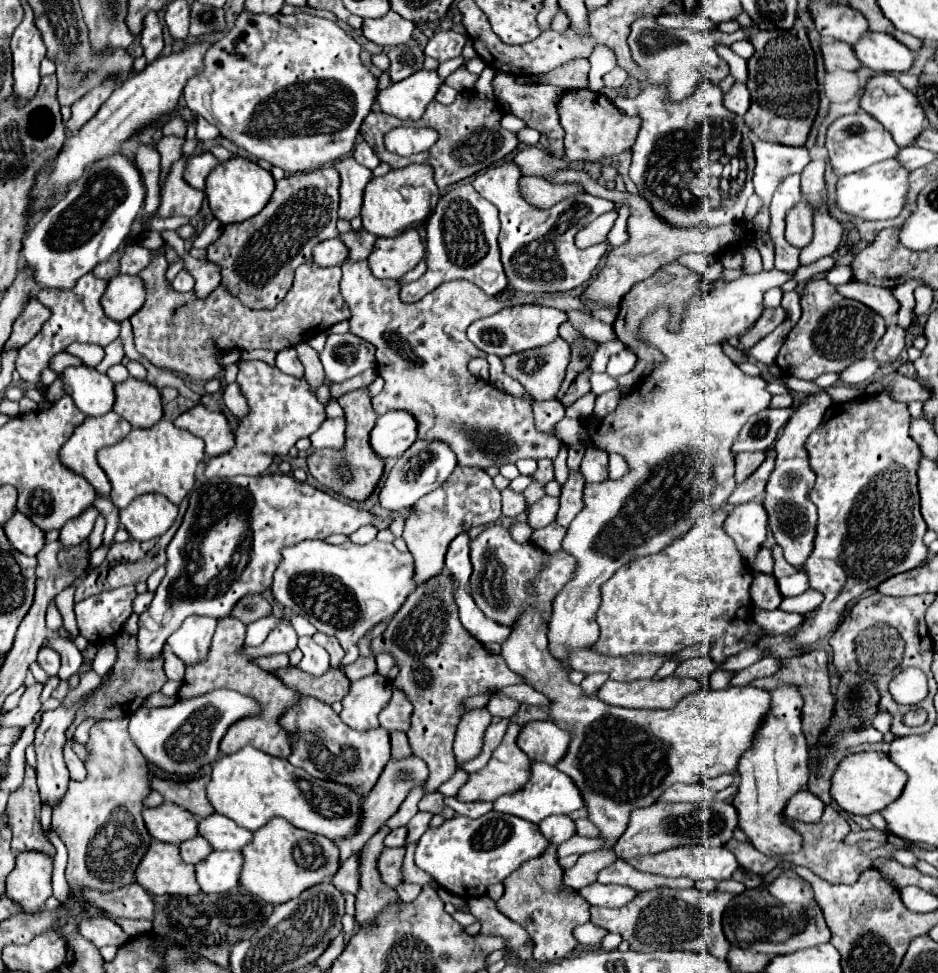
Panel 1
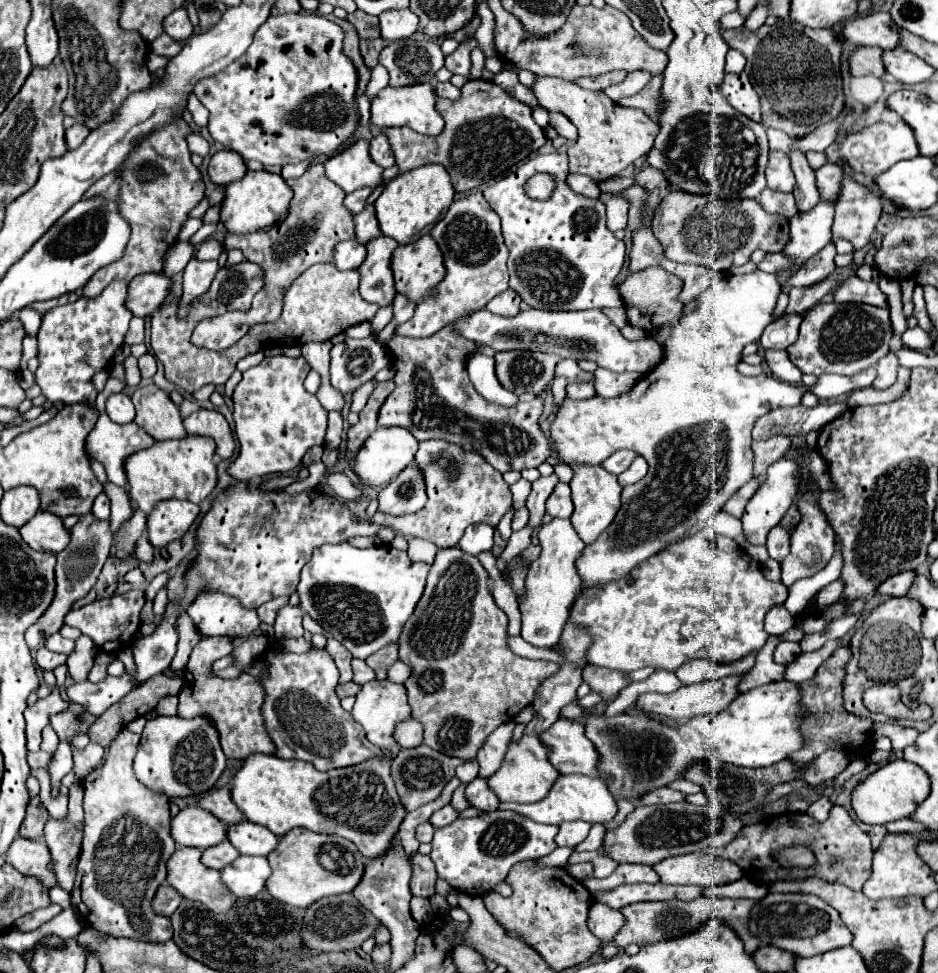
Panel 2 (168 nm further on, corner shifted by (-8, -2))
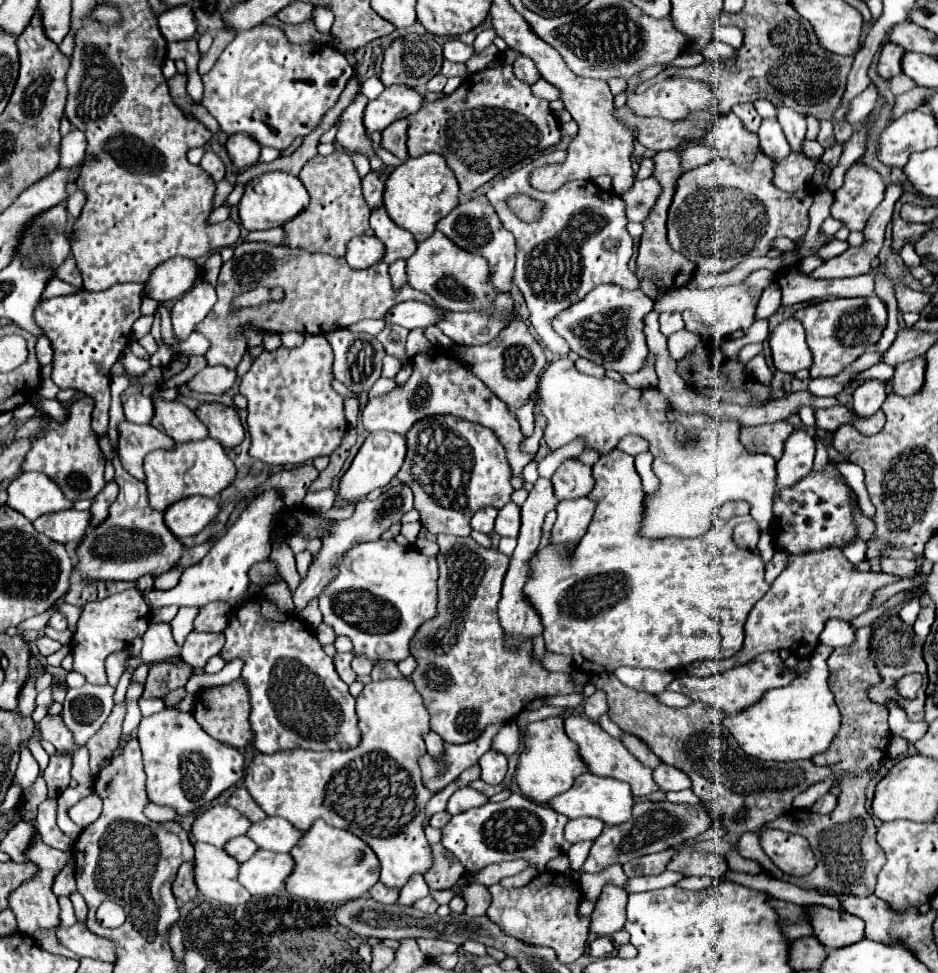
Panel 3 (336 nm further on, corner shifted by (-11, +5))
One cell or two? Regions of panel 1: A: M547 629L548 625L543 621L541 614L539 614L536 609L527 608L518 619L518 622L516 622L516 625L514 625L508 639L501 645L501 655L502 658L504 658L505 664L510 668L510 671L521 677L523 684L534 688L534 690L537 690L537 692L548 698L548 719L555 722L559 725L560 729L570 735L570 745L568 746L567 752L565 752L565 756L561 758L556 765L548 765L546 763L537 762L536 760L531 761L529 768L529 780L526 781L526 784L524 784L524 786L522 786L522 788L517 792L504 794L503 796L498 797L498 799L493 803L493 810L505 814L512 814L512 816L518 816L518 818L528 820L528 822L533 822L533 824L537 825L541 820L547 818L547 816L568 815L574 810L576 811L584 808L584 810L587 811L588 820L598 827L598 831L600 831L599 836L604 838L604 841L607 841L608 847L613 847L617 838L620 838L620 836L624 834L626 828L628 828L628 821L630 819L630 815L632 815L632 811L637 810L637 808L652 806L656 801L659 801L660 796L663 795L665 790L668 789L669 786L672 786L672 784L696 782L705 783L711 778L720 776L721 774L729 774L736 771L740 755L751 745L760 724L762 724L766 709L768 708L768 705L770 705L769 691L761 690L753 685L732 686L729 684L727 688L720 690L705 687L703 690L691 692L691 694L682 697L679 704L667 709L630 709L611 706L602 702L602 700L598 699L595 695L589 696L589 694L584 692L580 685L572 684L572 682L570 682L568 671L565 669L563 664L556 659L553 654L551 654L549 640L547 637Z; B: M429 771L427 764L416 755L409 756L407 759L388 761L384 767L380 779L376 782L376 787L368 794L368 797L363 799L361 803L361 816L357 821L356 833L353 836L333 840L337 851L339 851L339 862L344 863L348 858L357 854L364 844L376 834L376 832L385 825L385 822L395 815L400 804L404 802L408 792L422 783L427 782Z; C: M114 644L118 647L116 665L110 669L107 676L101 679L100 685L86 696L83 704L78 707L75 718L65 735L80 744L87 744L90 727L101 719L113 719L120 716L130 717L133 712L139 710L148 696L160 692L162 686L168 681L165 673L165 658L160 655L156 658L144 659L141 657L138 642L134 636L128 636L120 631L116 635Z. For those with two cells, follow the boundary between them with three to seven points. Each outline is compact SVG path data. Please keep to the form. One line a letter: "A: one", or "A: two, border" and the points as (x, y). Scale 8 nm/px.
A: two, border (555, 765), (557, 769), (565, 773), (572, 780), (583, 799), (584, 807)
B: one
C: two, border (97, 720), (92, 716), (86, 717), (74, 729), (73, 737)

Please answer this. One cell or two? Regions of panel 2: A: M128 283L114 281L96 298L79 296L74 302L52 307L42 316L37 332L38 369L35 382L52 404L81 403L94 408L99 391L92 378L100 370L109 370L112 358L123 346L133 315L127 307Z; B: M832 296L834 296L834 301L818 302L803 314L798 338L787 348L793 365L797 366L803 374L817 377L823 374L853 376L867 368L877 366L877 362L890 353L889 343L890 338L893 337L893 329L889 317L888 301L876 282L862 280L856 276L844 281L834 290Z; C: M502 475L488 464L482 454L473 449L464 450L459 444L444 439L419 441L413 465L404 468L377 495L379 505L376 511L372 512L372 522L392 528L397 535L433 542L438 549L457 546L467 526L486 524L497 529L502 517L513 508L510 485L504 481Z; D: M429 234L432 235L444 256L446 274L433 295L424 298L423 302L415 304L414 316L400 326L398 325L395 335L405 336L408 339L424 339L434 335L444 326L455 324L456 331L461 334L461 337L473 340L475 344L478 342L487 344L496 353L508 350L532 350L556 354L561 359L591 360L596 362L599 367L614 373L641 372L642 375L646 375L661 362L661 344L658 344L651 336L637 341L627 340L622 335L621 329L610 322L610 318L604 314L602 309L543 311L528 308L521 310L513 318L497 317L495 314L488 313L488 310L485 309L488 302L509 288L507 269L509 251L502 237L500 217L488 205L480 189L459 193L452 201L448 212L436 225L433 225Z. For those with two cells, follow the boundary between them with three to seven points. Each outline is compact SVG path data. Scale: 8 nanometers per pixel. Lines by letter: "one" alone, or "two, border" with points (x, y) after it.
A: one
B: two, border (834, 301), (869, 303), (887, 309)
C: two, border (413, 464), (423, 478), (425, 504), (417, 511), (405, 515), (375, 511)
D: two, border (484, 309), (477, 309), (465, 314), (455, 324)

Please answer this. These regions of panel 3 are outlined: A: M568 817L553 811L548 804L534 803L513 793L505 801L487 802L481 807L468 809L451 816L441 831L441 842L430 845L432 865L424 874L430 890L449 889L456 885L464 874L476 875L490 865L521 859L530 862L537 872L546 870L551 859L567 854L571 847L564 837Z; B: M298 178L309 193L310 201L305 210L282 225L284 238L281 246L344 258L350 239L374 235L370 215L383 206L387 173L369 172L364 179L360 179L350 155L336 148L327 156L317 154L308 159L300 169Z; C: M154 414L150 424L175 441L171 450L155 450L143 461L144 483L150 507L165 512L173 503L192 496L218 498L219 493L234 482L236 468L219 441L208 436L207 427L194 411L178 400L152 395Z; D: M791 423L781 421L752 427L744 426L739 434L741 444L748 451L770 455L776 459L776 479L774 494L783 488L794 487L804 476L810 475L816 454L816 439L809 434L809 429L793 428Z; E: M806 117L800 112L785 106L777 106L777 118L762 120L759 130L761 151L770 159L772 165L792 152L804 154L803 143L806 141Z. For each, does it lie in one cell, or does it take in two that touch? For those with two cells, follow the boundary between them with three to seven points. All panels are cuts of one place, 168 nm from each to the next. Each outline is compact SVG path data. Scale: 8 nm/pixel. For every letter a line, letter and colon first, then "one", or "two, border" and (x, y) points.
A: two, border (439, 842), (461, 864), (464, 873)
B: two, border (362, 179), (361, 194), (371, 211)
C: two, border (207, 436), (191, 440), (175, 444)
D: two, border (795, 429), (784, 442), (782, 454), (776, 460)
E: two, border (777, 118), (776, 120), (792, 151)

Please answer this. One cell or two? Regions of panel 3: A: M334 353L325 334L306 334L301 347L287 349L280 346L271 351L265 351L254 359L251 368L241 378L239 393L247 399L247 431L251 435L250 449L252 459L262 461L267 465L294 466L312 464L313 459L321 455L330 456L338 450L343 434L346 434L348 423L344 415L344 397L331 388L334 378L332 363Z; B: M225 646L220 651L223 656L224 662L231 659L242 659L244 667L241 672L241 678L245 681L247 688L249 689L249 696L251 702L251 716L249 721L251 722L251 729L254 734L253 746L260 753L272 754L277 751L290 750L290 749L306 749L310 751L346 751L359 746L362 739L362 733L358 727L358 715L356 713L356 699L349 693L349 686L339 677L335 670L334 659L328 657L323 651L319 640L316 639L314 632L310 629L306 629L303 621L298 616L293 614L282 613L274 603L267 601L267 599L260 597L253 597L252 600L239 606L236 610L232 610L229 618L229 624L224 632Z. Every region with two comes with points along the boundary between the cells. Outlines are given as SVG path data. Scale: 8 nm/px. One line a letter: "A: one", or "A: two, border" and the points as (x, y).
A: one
B: one

